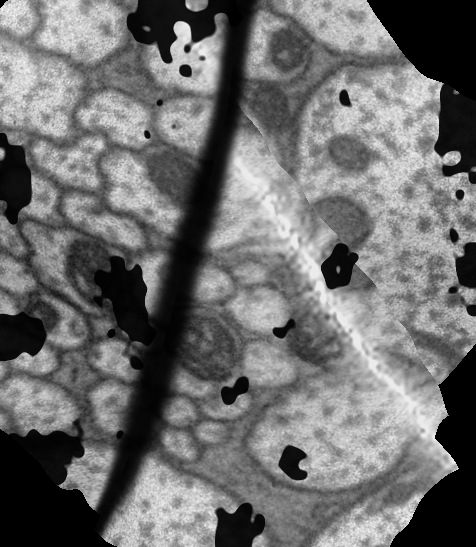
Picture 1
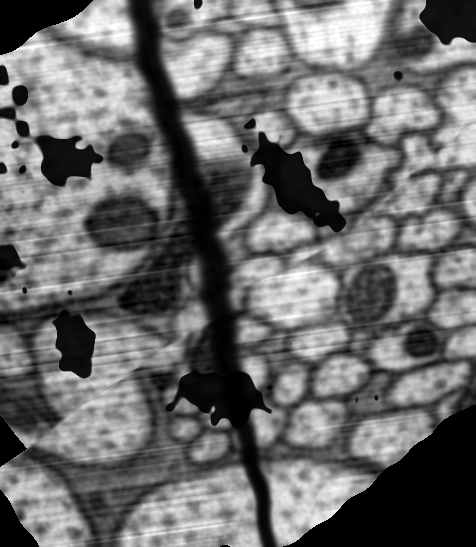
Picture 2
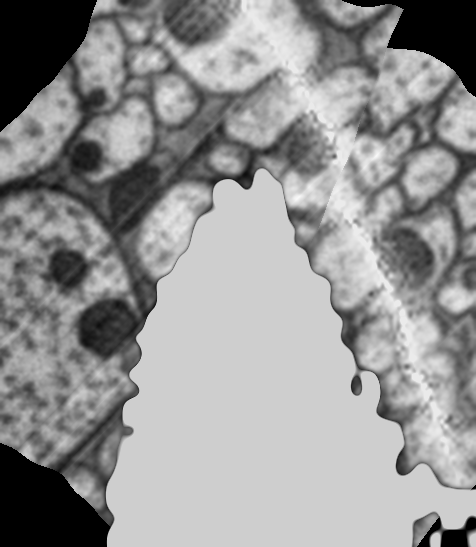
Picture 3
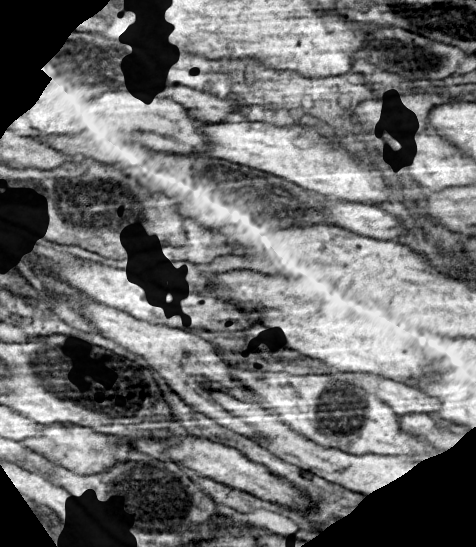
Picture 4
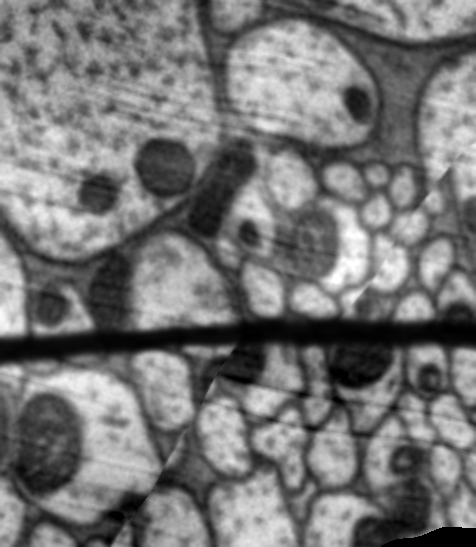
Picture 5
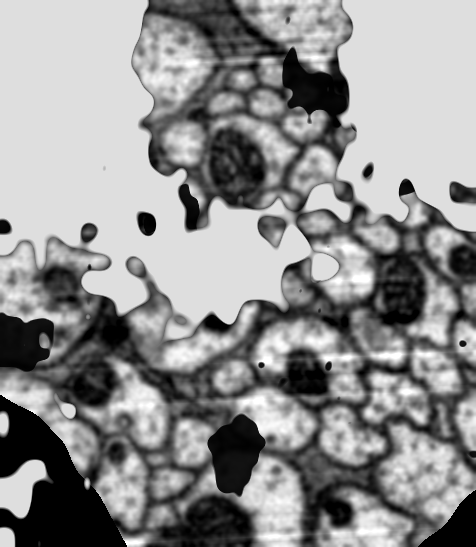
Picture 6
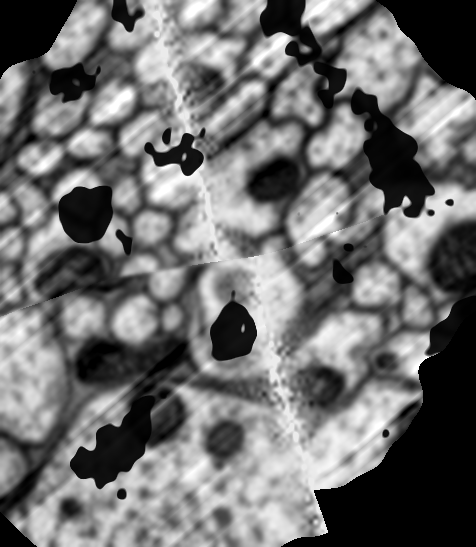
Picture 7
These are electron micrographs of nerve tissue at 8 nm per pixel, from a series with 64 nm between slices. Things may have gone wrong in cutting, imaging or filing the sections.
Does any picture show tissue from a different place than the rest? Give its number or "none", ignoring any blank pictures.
4

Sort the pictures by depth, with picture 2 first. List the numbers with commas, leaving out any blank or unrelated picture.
2, 6, 7, 1, 5, 3

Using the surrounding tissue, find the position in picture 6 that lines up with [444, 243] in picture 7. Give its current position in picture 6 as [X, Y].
[235, 509]

